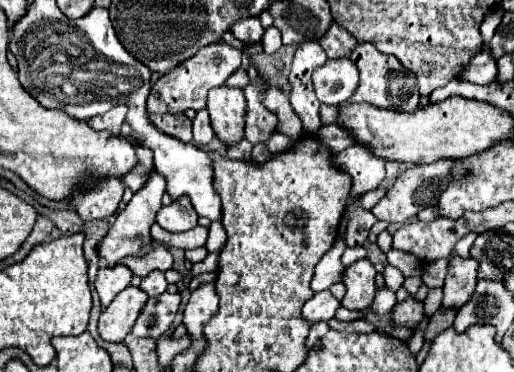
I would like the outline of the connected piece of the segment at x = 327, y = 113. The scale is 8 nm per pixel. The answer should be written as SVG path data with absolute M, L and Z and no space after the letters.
M321 104L320 106L320 121L322 126L330 125L336 122L338 117L338 106Z

